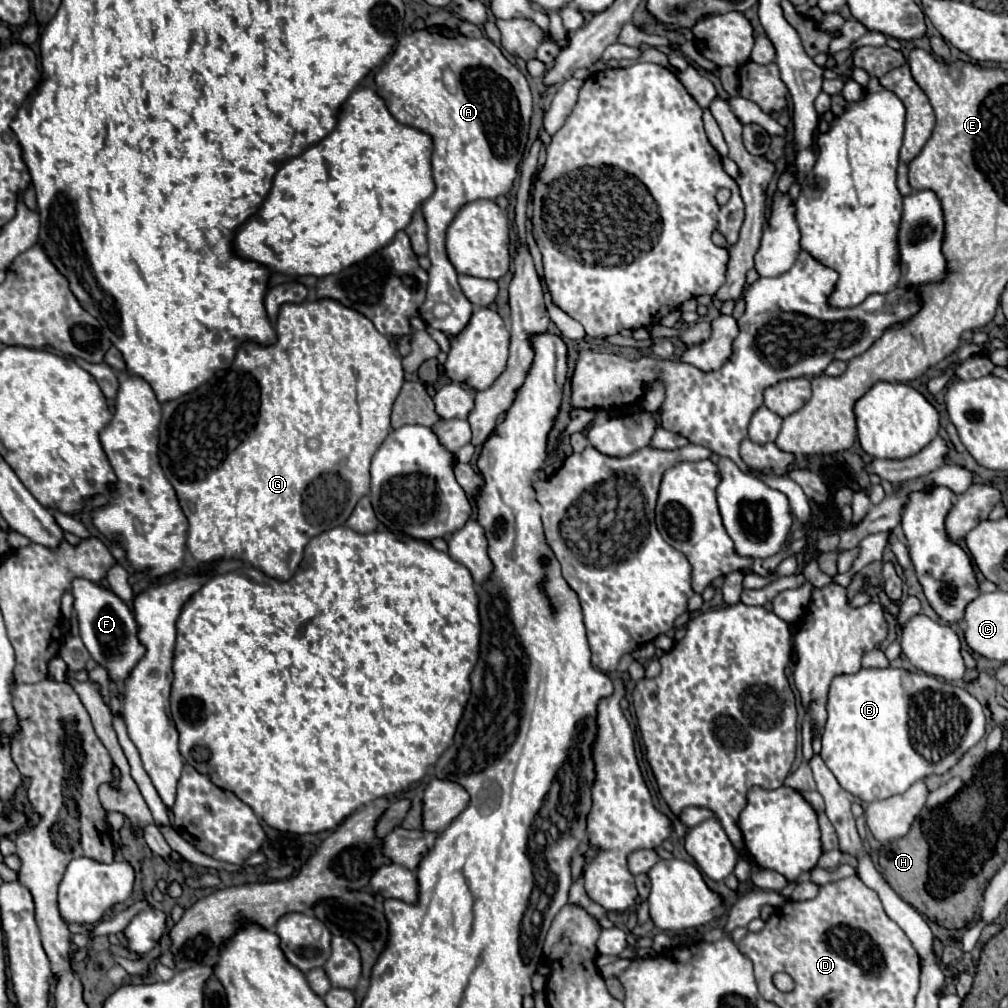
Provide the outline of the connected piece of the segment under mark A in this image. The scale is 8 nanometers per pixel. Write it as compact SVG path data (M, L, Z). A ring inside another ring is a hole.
M428 27L404 35L398 41L392 57L376 73L376 89L400 123L426 131L434 141L432 175L436 191L422 203L428 223L428 257L432 261L422 313L432 329L454 337L454 333L462 333L474 307L462 297L458 273L446 257L446 229L466 203L496 199L514 187L518 163L528 141L532 111L530 87L518 67L488 37L468 39L448 27ZM446 69L456 75L456 93L450 93L442 81ZM440 303L450 307L446 317L434 315L434 307Z

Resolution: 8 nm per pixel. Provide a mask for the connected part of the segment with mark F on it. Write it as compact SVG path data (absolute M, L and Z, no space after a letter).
M82 577L72 579L72 595L82 643L86 645L96 665L106 669L108 679L122 687L126 677L130 677L130 669L134 669L134 665L138 665L146 653L146 647L138 641L138 623L134 611L112 589Z

